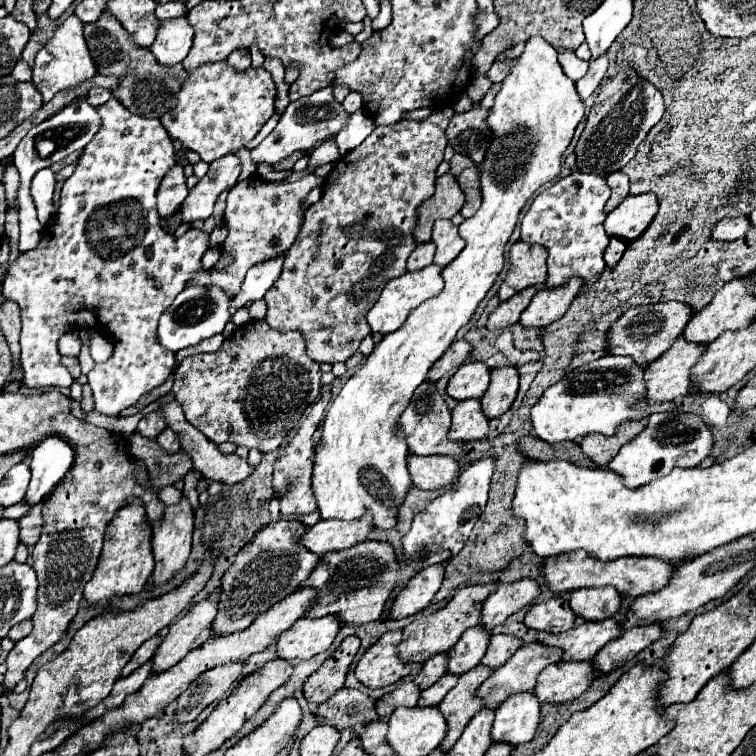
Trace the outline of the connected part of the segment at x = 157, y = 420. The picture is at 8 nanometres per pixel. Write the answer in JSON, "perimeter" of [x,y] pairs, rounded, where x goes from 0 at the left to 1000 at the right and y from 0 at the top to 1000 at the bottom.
{"perimeter":[[[208,542],[208,545],[200,545],[200,548],[194,548],[194,550],[187,553],[187,558],[184,558],[184,563],[181,563],[181,571],[184,571],[187,577],[192,577],[192,579],[205,582],[218,566],[221,566],[221,558],[218,558],[218,553],[216,553],[216,545]]]}

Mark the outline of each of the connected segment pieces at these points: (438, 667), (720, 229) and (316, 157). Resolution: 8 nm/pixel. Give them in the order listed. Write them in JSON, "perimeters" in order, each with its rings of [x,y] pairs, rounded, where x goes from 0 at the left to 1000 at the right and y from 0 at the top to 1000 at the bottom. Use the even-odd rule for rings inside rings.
{"perimeters":[[[[581,865],[581,868],[573,868],[570,873],[565,873],[557,884],[557,889],[552,892],[552,897],[546,899],[557,913],[573,907],[586,892],[591,889],[591,868],[589,865]]],[[[978,286],[978,288],[956,288],[946,296],[946,302],[940,304],[938,315],[940,317],[954,317],[954,320],[962,320],[962,317],[975,317],[980,315],[996,296],[991,294],[988,286]]],[[[430,185],[425,193],[419,193],[411,206],[409,206],[409,220],[406,225],[409,228],[417,228],[417,222],[427,220],[427,217],[435,217],[435,214],[446,214],[451,209],[448,198],[446,198],[446,190],[440,185]]]]}

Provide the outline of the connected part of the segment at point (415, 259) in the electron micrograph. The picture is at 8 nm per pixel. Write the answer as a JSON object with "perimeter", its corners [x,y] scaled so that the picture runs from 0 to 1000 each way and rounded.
{"perimeter":[[[560,320],[560,323],[554,323],[546,333],[544,333],[544,339],[541,339],[541,344],[538,344],[538,357],[541,360],[549,360],[549,357],[560,357],[562,352],[567,352],[567,349],[573,349],[573,336],[575,336],[575,323],[573,320]]]}

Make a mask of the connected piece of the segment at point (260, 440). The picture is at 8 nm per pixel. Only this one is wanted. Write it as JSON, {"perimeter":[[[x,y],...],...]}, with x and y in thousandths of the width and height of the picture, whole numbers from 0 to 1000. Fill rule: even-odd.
{"perimeter":[[[351,426],[313,434],[287,466],[247,471],[231,489],[229,521],[253,563],[266,569],[279,585],[308,585],[313,590],[361,598],[372,590],[380,571],[401,550],[403,540],[422,524],[425,487],[403,468],[403,452],[396,439],[366,439]]]}

